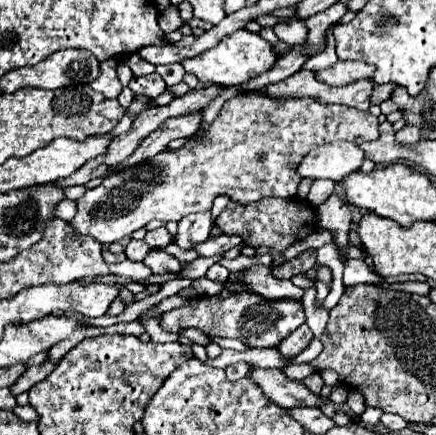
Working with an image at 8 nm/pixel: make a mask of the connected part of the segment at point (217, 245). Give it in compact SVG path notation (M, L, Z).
M218 235L218 237L210 237L208 241L204 241L204 243L200 243L200 245L196 245L194 249L200 253L200 255L204 255L204 257L212 257L212 255L222 255L222 253L226 253L228 249L232 249L232 247L236 247L236 245L240 245L242 243L242 237L236 237L236 235Z

